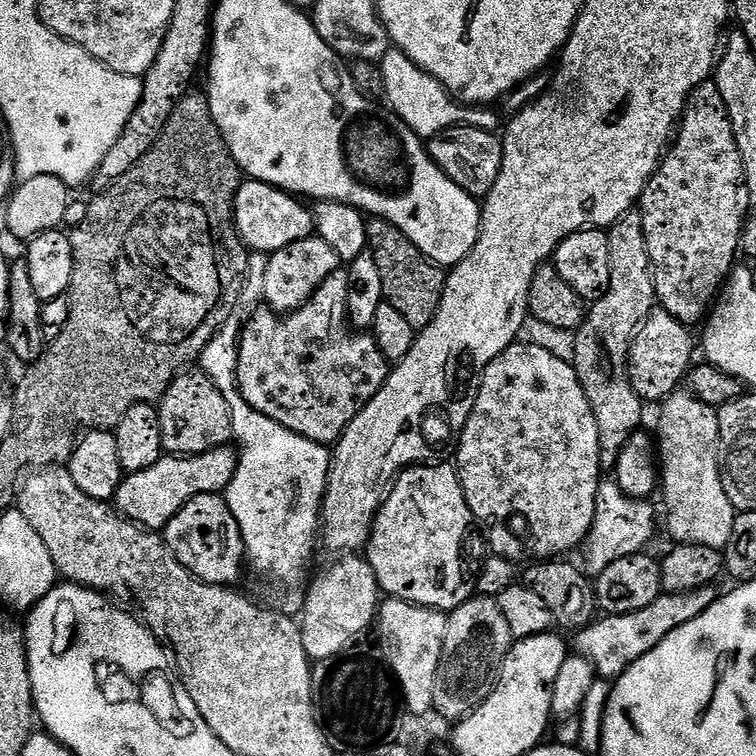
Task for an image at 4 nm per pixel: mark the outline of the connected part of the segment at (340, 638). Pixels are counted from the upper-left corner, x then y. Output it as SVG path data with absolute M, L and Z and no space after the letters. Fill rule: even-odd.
M344 554L308 588L304 617L299 617L302 646L313 662L329 660L349 651L348 648L368 627L373 627L382 603L380 583L367 559L360 554Z

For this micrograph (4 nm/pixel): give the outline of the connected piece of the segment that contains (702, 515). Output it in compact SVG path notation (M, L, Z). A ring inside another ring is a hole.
M684 390L669 396L661 408L658 464L668 507L668 532L676 544L727 549L738 513L720 477L722 445L717 409Z

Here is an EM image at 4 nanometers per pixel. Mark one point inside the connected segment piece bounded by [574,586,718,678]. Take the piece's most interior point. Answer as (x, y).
(612, 643)

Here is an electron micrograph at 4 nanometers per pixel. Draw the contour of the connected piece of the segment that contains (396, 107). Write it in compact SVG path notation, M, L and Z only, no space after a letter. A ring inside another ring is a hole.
M395 46L389 47L388 52L380 57L378 67L380 67L380 76L384 79L384 88L388 91L387 107L400 116L421 138L438 136L448 128L461 126L489 130L501 127L500 120L492 113L491 107L469 106L457 100L444 88L438 78L419 68L408 55Z

